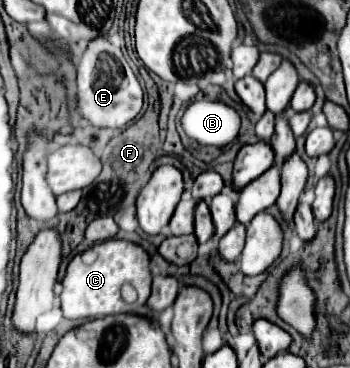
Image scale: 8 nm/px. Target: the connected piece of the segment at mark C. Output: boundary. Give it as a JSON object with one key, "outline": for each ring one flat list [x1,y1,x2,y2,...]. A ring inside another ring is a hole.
{"outline":[[120,239,96,243,88,251,74,255,62,279,60,301,62,301,64,317,66,319,102,319,108,315,140,311,150,295,150,283,152,283,148,261,150,261,148,253,142,247],[124,283,130,283,138,293,138,301,132,305,124,303,120,297,120,287]]}

